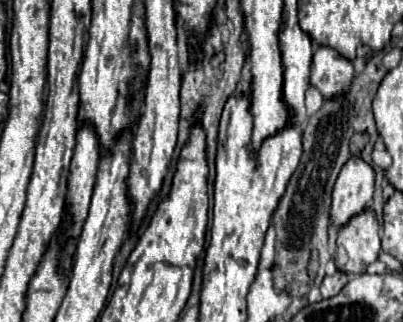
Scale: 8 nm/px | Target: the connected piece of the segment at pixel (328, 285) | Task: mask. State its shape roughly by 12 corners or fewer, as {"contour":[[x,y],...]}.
{"contour":[[340,274],[326,276],[320,284],[322,296],[338,294],[350,276]]}

